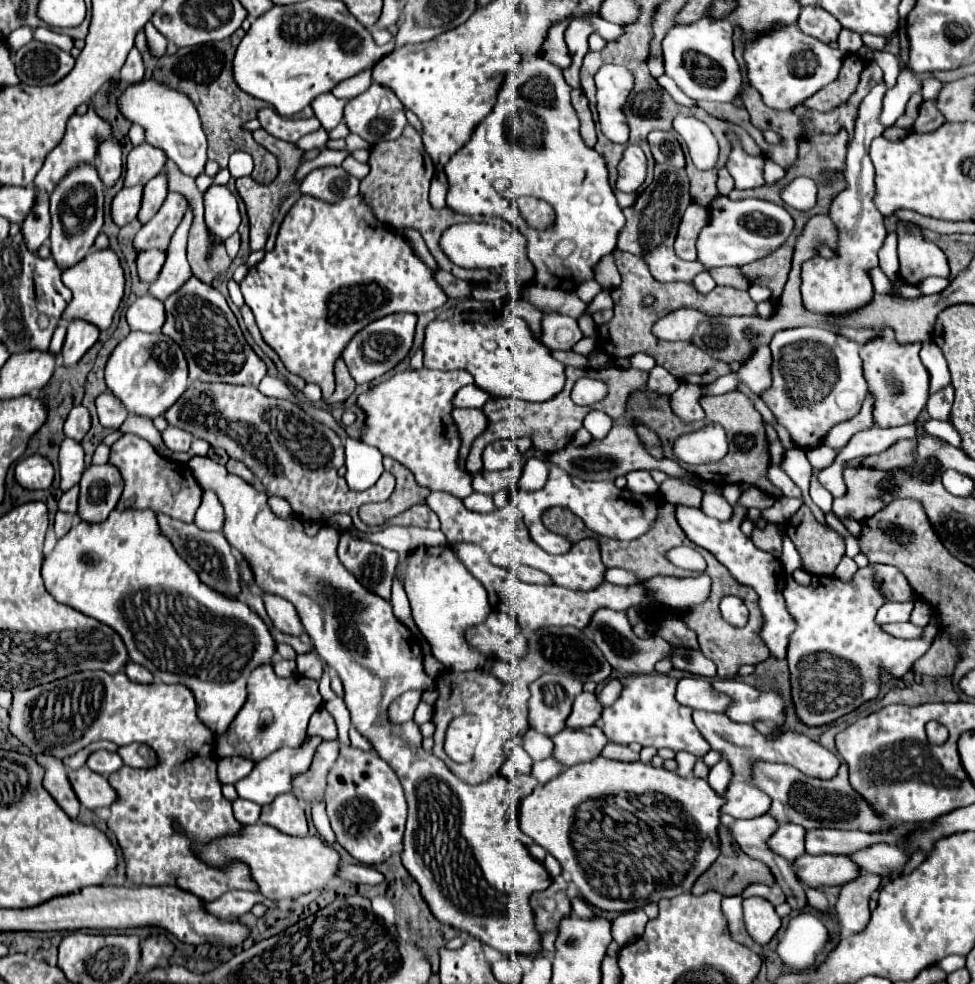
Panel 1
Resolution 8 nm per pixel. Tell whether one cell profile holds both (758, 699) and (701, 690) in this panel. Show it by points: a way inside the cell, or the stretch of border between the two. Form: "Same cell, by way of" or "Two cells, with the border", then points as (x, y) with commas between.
Two cells, with the border (711, 682), (711, 685), (718, 692), (723, 692), (732, 699), (731, 706), (726, 715)

